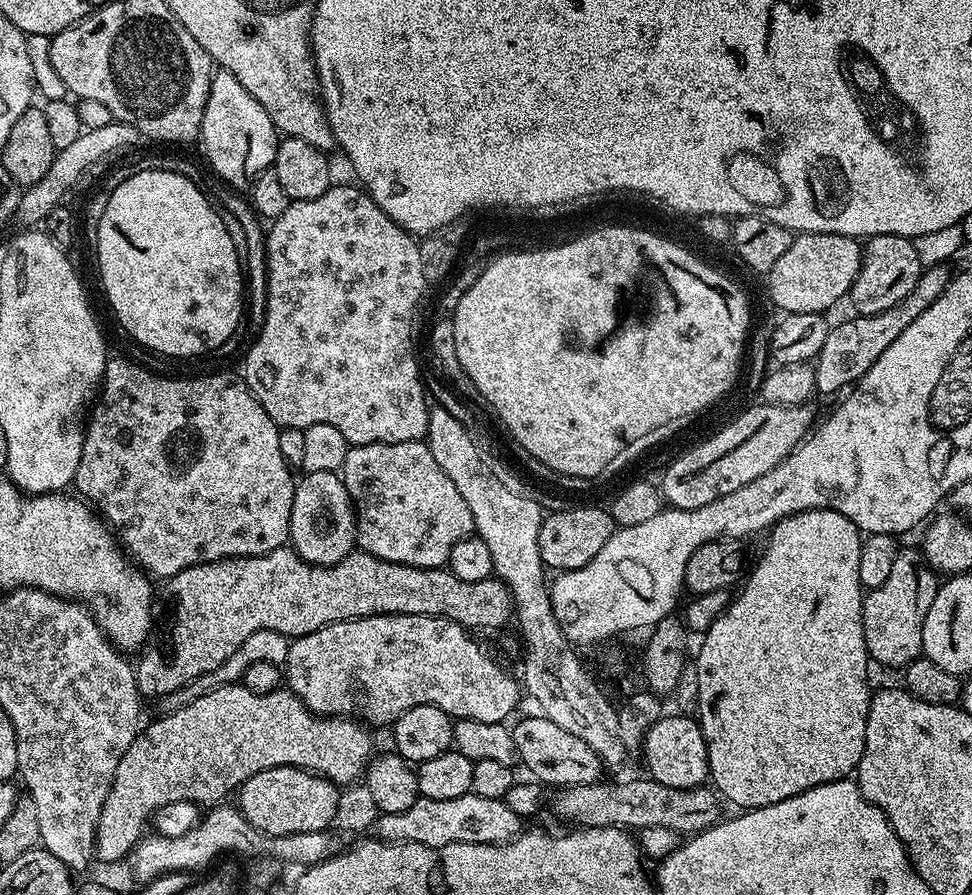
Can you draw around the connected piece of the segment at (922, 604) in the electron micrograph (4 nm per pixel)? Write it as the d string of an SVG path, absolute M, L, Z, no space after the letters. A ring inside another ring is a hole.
M919 547L897 551L890 578L880 588L871 589L864 598L862 624L866 634L869 657L888 668L903 670L915 660L921 659L922 626L926 622L926 610L934 602L938 587L938 576L925 560ZM937 579L937 580L936 580Z

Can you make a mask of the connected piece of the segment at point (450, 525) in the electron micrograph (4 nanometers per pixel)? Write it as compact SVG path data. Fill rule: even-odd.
M424 440L353 444L346 454L342 477L355 508L355 547L374 558L415 568L442 568L447 565L454 545L473 535L474 518L470 514L470 506L466 506L462 494L458 494L454 482L446 478L442 466L434 462L434 454L430 454Z

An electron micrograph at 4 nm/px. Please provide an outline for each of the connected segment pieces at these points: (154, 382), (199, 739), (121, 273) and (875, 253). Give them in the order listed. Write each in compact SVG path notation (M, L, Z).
M112 358L104 367L102 391L99 393L98 403L91 409L90 419L86 424L82 458L78 462L74 488L77 488L75 491L111 525L119 543L133 557L136 555L140 559L139 567L149 577L171 578L182 570L199 564L209 564L215 560L235 560L238 556L270 554L289 543L291 504L294 502L297 483L294 476L292 478L293 469L282 456L282 450L278 446L279 437L280 428L272 421L270 414L262 410L258 398L254 398L254 394L239 375L216 372L213 376L196 376L193 380L175 380L172 376L159 376L140 364Z
M240 682L223 684L221 688L211 688L194 698L194 702L167 714L169 716L137 732L134 742L130 742L130 750L126 750L126 754L122 754L122 762L118 762L110 794L96 824L94 852L99 859L101 856L104 860L123 861L145 839L144 827L147 824L149 827L156 812L174 802L219 805L254 774L278 766L301 768L324 776L337 786L345 786L365 775L374 756L372 736L362 725L348 720L352 718L317 718L291 690L254 694Z
M148 168L145 172L136 172L133 176L128 176L125 178L121 184L117 183L114 187L114 195L112 196L112 204L108 204L108 209L104 211L104 224L100 224L100 232L98 234L98 240L94 244L94 250L96 250L96 260L100 263L100 280L104 283L104 292L108 295L108 304L112 307L112 312L114 315L120 319L120 324L141 344L144 348L149 348L152 352L161 352L164 356L200 356L203 352L212 352L215 348L220 348L232 335L236 332L236 327L240 324L240 316L242 320L242 313L246 308L246 272L242 267L242 252L238 247L238 240L232 237L232 232L230 229L224 225L224 220L219 216L218 213L212 209L212 204L210 201L204 197L204 192L191 180L188 176L183 176L180 172L167 172L164 168Z
M894 234L871 237L863 245L860 272L852 283L850 301L856 307L855 311L862 316L873 316L898 306L898 302L914 290L921 271L918 250L914 250L909 237Z

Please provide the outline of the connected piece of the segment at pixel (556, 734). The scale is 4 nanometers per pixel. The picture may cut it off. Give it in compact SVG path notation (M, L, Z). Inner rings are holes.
M528 716L517 724L513 723L511 729L519 763L524 763L537 776L533 777L541 785L556 784L557 789L573 788L583 784L595 784L601 779L602 763L598 753L577 735L562 730L544 716Z

